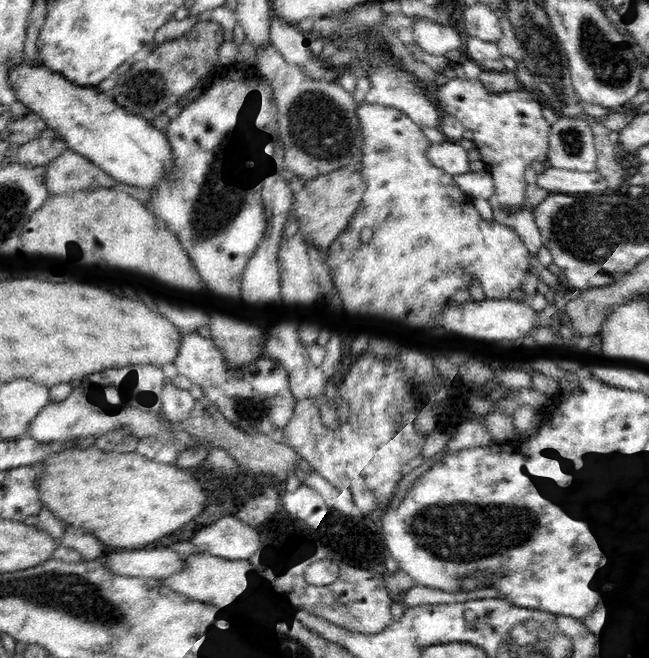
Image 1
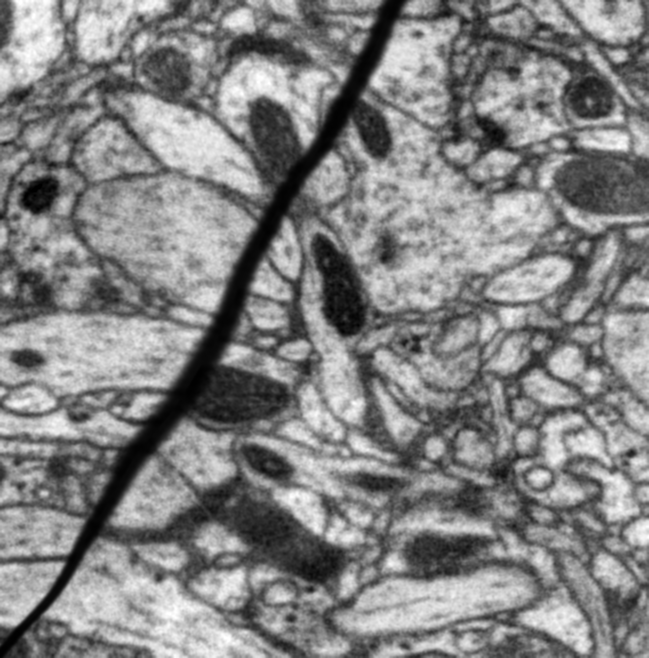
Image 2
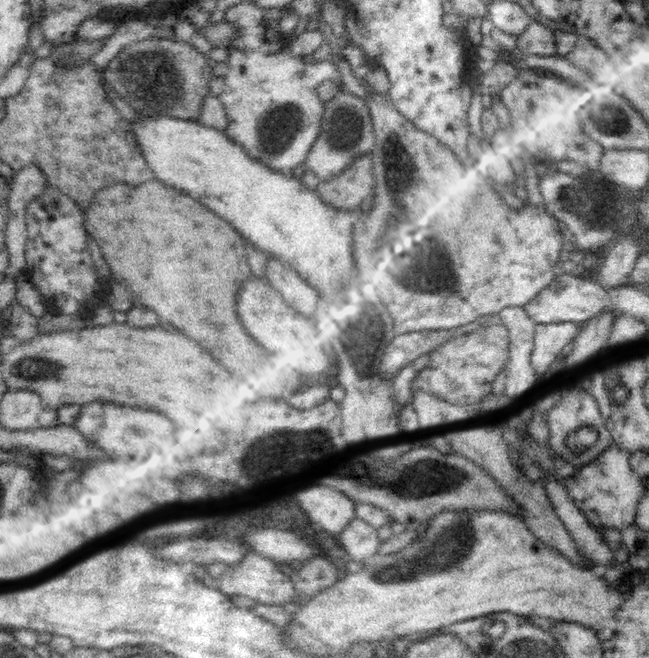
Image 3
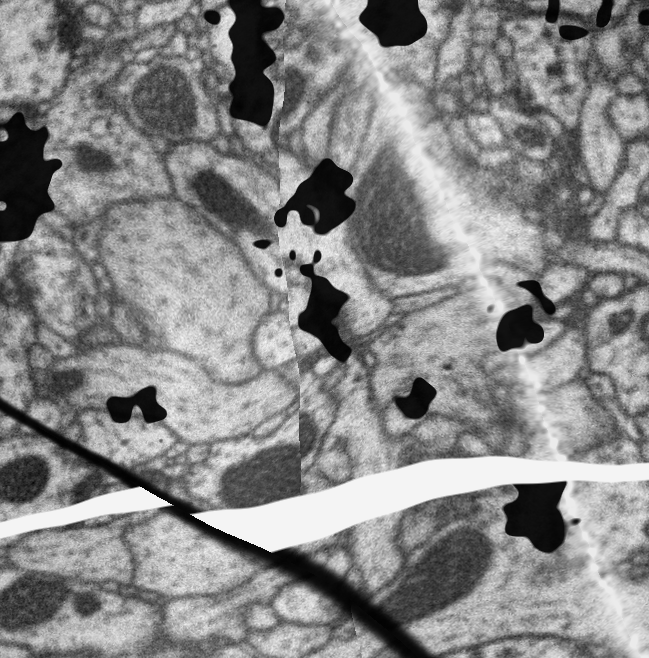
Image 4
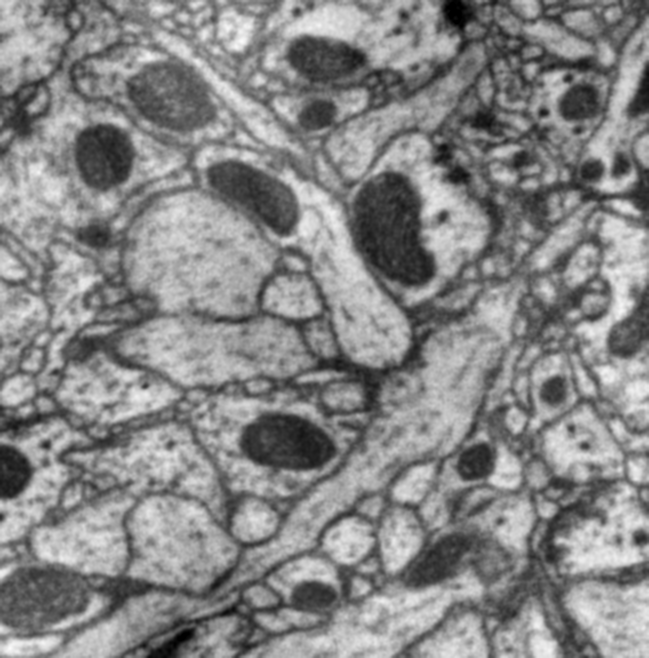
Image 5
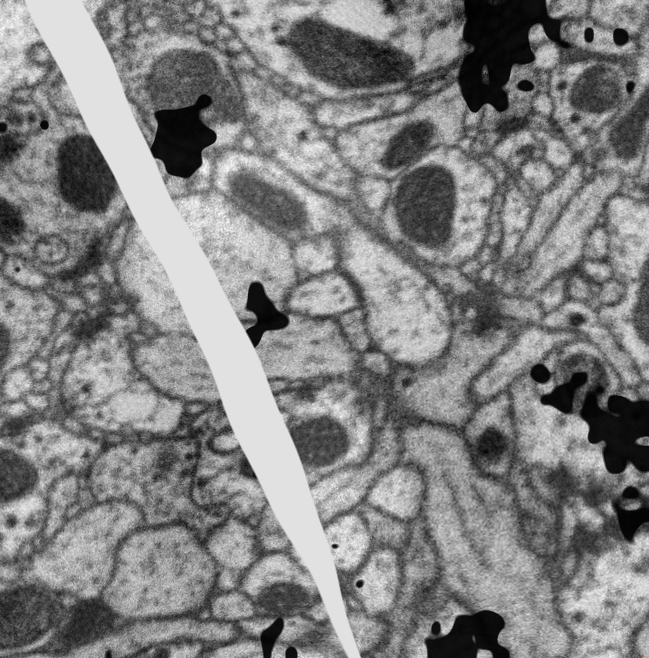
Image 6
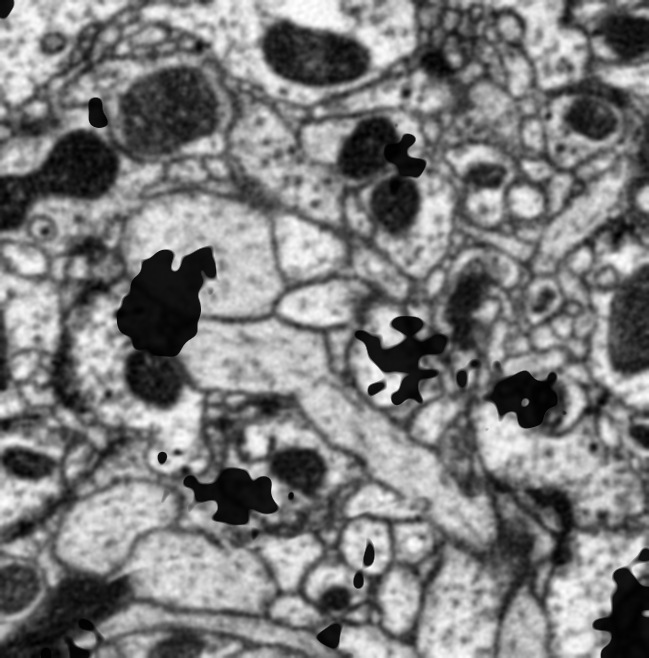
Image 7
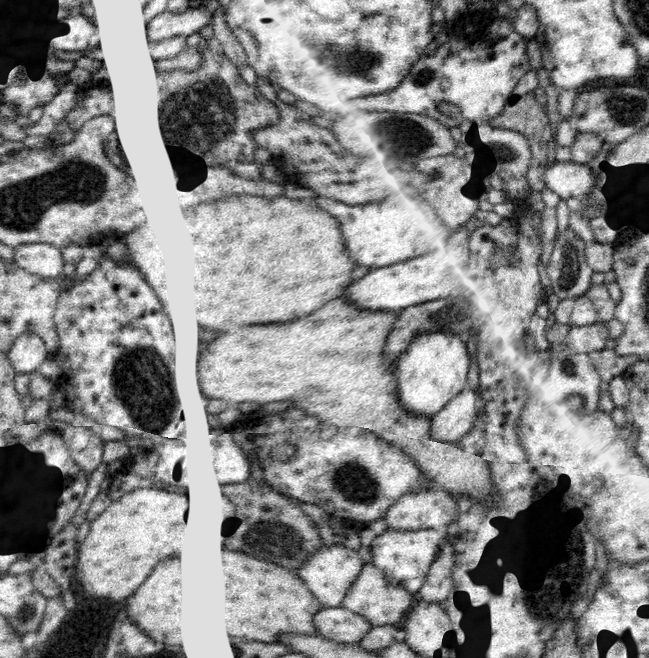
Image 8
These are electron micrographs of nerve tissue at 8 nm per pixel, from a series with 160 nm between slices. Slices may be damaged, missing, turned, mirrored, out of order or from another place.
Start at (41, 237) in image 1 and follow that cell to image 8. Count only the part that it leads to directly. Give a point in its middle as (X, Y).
(251, 263)

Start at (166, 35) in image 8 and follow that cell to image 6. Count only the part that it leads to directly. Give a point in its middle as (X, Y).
(363, 35)

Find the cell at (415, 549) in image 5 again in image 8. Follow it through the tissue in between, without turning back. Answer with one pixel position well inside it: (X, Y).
(427, 631)

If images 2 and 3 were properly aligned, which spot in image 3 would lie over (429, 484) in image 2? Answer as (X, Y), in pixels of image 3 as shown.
(434, 470)

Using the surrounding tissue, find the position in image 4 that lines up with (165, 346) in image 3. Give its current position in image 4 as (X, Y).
(167, 370)

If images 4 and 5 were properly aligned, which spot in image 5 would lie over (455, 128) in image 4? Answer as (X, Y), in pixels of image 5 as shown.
(464, 163)

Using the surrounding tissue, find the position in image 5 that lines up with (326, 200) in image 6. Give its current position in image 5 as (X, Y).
(309, 199)

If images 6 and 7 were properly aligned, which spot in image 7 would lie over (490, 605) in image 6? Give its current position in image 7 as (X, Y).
(492, 580)

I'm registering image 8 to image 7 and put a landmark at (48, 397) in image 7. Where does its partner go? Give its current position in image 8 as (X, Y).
(48, 398)

